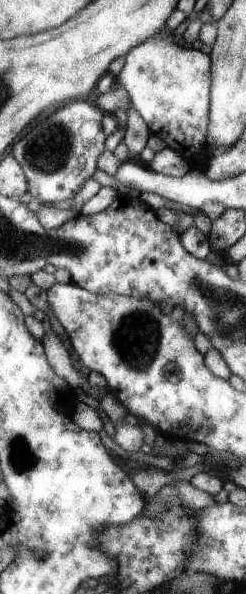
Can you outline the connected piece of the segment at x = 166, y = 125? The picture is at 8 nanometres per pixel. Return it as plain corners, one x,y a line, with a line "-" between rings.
165,25
165,29
159,30
158,34
131,49
124,55
124,66
115,76
115,84
123,87
128,93
130,105
143,118
151,133
158,133
167,148
182,155
189,163
191,172
203,171
208,160
217,156
214,155
215,148
210,144
209,133
213,60
209,59
209,54
201,53
201,50
177,44
174,37
175,35

